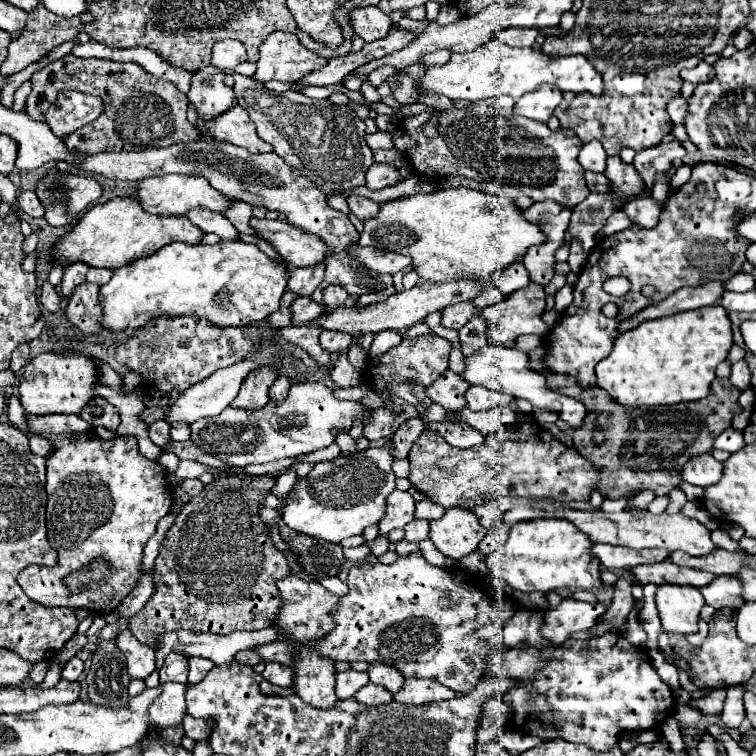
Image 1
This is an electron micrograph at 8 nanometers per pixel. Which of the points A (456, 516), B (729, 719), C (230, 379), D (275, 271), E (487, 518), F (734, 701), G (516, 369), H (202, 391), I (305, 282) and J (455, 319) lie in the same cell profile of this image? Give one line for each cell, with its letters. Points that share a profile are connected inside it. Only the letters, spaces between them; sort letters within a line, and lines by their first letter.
A
B F
C H
D
E
G
I
J

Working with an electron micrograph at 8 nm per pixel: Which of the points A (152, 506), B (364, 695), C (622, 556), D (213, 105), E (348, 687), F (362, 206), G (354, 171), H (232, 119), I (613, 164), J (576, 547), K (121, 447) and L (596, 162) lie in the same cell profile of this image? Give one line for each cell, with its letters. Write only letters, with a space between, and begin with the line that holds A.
A K
B
C
D
E
F
G
H
I
J
L

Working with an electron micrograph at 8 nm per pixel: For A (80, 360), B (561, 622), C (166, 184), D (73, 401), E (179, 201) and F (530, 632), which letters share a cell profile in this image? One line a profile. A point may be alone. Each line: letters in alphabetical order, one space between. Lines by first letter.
A D
B
C E
F

